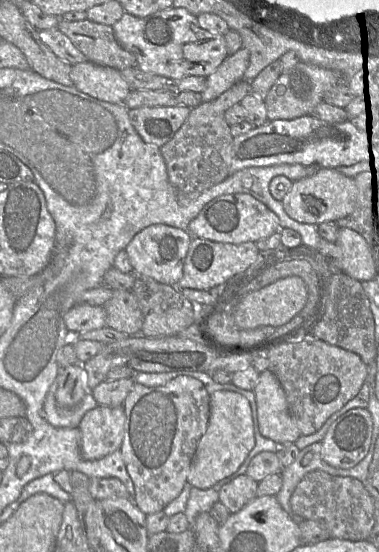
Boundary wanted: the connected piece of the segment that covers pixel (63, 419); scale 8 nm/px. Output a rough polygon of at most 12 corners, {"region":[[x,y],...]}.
{"region":[[59,373],[47,392],[44,418],[54,427],[77,428],[98,403],[88,392],[77,406],[59,407]]}

